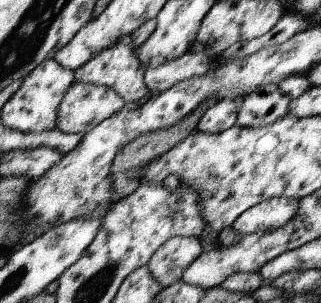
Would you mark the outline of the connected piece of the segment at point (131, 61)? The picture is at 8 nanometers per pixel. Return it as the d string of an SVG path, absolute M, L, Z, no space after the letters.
M124 44L100 51L76 69L74 75L77 83L110 87L125 103L139 101L150 92L144 83L144 65L134 55L133 48Z

